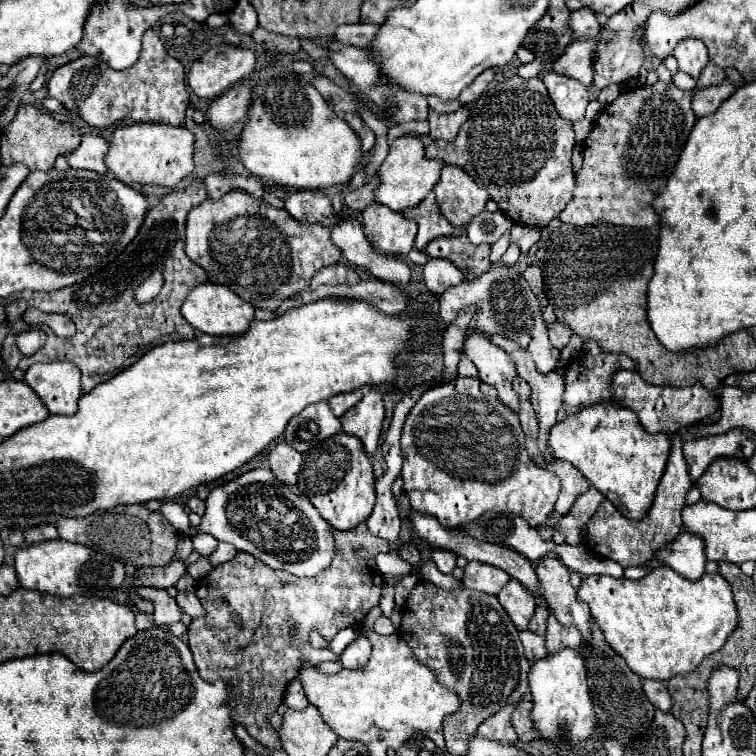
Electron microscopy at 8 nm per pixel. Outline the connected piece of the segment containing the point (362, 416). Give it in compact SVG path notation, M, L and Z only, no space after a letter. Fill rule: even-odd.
M366 390L366 396L350 408L350 412L340 416L342 430L362 440L364 450L368 456L374 454L378 448L382 422L384 422L384 402L382 394L376 390Z

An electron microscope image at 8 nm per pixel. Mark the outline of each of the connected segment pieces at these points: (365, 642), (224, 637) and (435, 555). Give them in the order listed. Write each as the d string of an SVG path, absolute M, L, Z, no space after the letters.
M360 634L340 656L344 668L364 668L366 662L370 660L370 652L372 652L372 644L370 640Z
M364 522L350 532L334 530L332 534L334 534L334 540L338 542L336 556L332 564L314 578L296 578L288 572L272 570L266 564L262 564L258 558L239 551L232 561L212 568L212 572L208 572L196 584L196 594L206 610L204 618L192 620L190 638L188 638L188 646L192 650L196 670L206 682L214 682L220 678L226 684L230 684L234 692L230 694L232 720L240 722L250 732L250 736L266 748L282 748L278 740L280 738L278 732L266 722L266 714L276 712L276 708L284 700L286 686L294 680L298 672L298 662L310 660L312 664L318 664L318 662L338 660L338 656L328 648L316 650L308 642L308 634L316 630L324 640L330 642L336 636L336 632L348 626L358 626L366 618L370 608L374 608L380 600L384 576L378 572L378 568L374 568L374 558L376 554L390 550L388 542L370 534Z
M434 550L434 552L432 552L432 560L436 562L438 570L444 572L444 574L452 574L452 570L456 568L456 556L454 556L454 552Z

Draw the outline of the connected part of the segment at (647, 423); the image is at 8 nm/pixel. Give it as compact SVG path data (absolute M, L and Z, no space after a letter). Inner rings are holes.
M620 370L612 376L612 396L610 402L616 402L624 408L630 408L638 414L640 424L646 428L646 432L650 434L674 434L680 428L692 426L696 422L702 422L704 418L708 418L712 412L716 412L718 408L718 400L714 396L710 396L710 392L700 386L694 384L690 388L670 388L670 386L652 386L646 380L642 380L642 376L636 370Z

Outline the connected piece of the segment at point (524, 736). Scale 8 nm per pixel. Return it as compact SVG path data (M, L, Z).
M522 698L512 714L512 726L522 742L538 740L538 736L540 736L538 732L534 732L534 722L530 720L530 710L532 710L532 702Z

